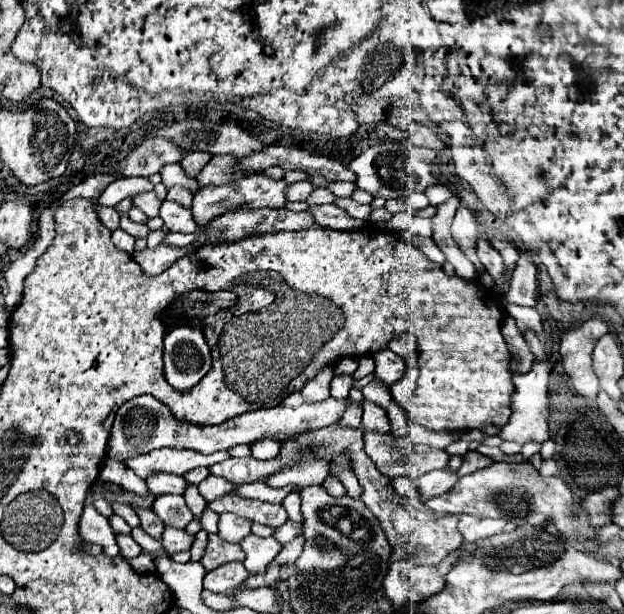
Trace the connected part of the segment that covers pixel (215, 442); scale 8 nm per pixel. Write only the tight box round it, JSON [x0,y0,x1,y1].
[107,394,349,462]

